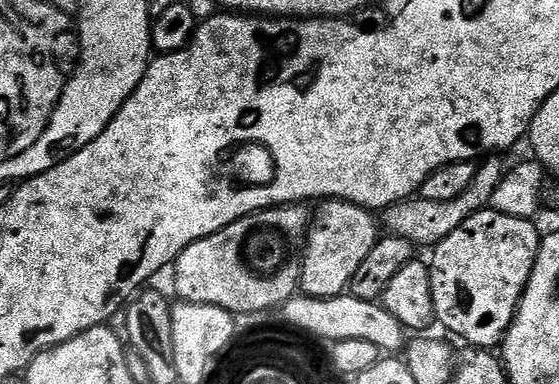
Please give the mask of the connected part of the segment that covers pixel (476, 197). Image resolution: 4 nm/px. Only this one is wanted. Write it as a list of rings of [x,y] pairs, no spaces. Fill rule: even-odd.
[[[488,156],[476,168],[473,183],[469,183],[469,187],[465,187],[465,191],[461,191],[461,195],[457,195],[457,199],[449,199],[449,203],[408,199],[382,210],[382,228],[390,236],[409,239],[412,245],[416,247],[422,247],[422,245],[434,247],[438,245],[446,237],[453,235],[453,231],[457,231],[457,227],[461,227],[461,223],[465,223],[465,219],[469,219],[474,213],[480,213],[480,211],[490,206],[493,191],[497,191],[497,185],[501,183],[505,172],[505,165],[502,165],[499,161],[502,160],[498,156]]]

